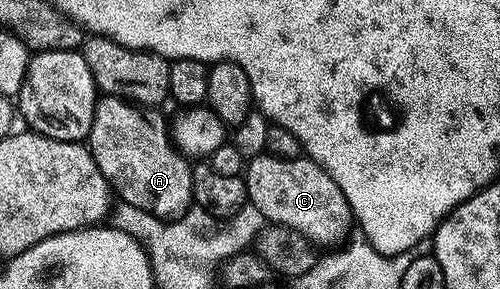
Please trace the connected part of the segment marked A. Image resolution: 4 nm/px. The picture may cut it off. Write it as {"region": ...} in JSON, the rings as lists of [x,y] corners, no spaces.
{"region":[[[100,96],[93,111],[89,148],[101,175],[122,204],[174,219],[192,208],[192,166],[172,140],[168,118],[159,112],[158,108],[136,105],[121,97]]]}

